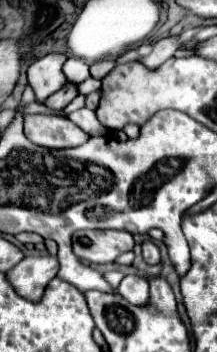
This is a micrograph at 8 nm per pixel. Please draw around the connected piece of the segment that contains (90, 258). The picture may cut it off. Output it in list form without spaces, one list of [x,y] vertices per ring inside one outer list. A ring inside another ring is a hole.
[[[76,231],[72,243],[76,257],[88,263],[112,263],[120,253],[134,247],[128,231]]]

